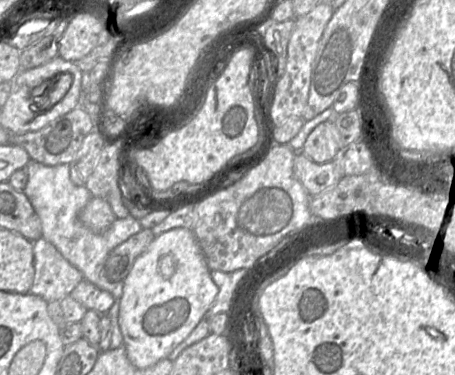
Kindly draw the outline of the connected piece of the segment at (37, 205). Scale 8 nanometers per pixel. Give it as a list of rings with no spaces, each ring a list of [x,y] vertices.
[[[30,159],[25,168],[28,172],[28,181],[24,193],[41,220],[42,237],[52,243],[73,266],[79,269],[84,279],[108,291],[114,299],[120,299],[124,283],[111,282],[105,277],[104,262],[115,247],[142,230],[139,220],[130,215],[122,219],[116,218],[107,231],[95,234],[78,219],[79,211],[85,207],[92,195],[85,185],[73,183],[70,178],[70,164],[51,166]]]

